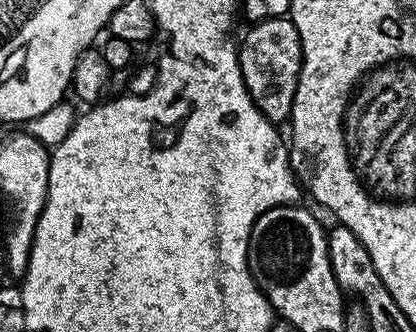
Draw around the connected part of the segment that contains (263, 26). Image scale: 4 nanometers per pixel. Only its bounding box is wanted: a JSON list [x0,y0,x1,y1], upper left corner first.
[238,16,302,123]

